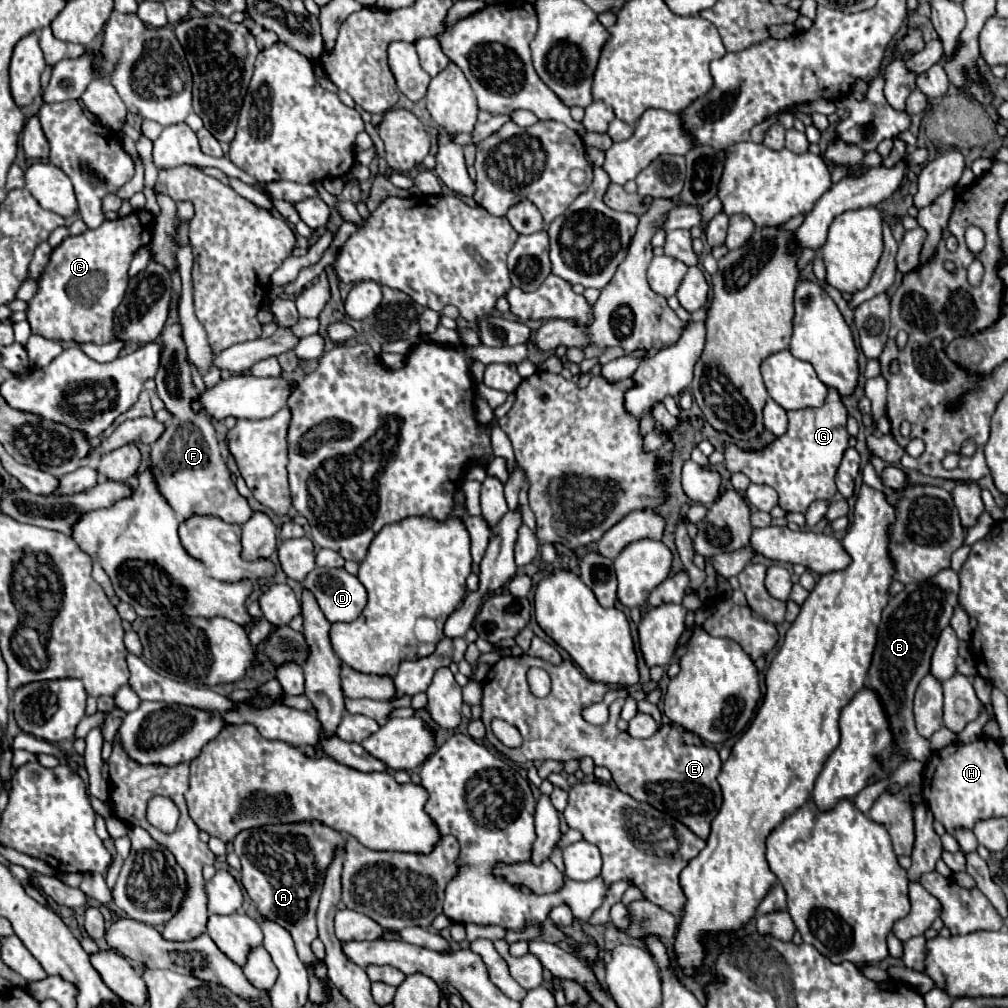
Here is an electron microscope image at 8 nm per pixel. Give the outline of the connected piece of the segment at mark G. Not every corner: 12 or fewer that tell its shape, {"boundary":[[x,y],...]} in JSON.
{"boundary":[[836,389],[788,411],[760,453],[726,447],[730,473],[770,485],[784,511],[836,495],[848,447]]}

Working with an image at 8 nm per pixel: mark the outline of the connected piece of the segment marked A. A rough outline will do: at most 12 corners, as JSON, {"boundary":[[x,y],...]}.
{"boundary":[[314,821],[236,835],[242,885],[290,931],[310,1001],[330,1001],[310,943],[344,837]]}

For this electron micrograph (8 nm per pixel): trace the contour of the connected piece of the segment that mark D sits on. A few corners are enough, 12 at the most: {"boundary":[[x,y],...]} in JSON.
{"boundary":[[316,567],[302,585],[330,623],[354,621],[366,587],[346,569]]}

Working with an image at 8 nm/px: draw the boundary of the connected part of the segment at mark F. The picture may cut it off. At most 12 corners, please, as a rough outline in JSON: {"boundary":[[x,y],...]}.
{"boundary":[[178,295],[162,329],[158,397],[172,413],[152,445],[178,519],[250,519],[192,383]]}

